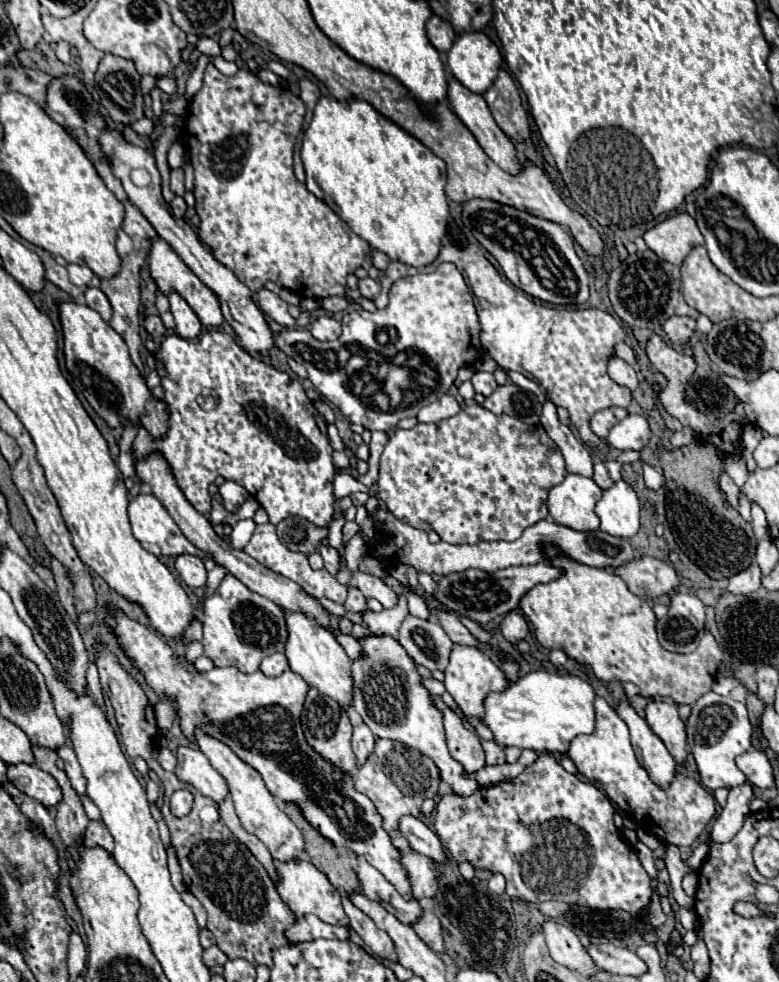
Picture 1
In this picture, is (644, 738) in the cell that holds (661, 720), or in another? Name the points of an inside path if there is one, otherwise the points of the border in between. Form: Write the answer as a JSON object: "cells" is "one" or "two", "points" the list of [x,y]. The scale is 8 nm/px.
{"cells":"two","points":[[644,718],[647,724],[649,724],[649,728],[661,738],[663,744],[665,744],[667,750],[673,755],[673,758],[675,758],[680,767]]}

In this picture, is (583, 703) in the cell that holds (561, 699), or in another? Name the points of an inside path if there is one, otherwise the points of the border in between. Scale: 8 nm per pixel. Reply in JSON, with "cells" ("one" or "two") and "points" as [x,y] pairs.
{"cells":"one","points":[[582,701]]}

